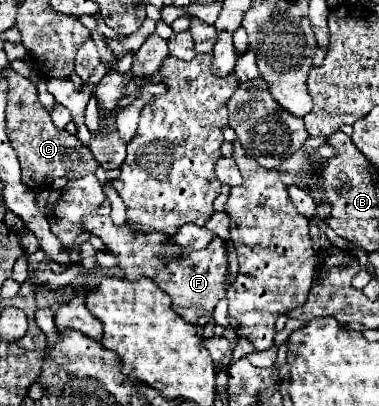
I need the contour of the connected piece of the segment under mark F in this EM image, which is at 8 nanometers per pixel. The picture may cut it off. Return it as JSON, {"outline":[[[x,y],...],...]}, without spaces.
{"outline":[[[89,215],[85,217],[85,221],[81,221],[81,225],[85,225],[87,233],[103,239],[105,247],[119,259],[119,267],[123,269],[125,279],[139,281],[141,277],[149,277],[151,281],[155,281],[155,285],[161,287],[171,297],[173,311],[179,313],[185,321],[197,325],[199,317],[209,319],[217,301],[225,297],[227,287],[223,285],[223,281],[227,275],[227,261],[225,261],[225,243],[221,237],[215,235],[213,243],[209,243],[205,249],[201,251],[185,249],[183,259],[165,263],[161,257],[155,257],[159,255],[159,249],[165,247],[165,243],[169,243],[167,235],[163,233],[149,233],[149,235],[131,233],[127,225],[115,227],[111,217],[101,217],[101,215]]]}

